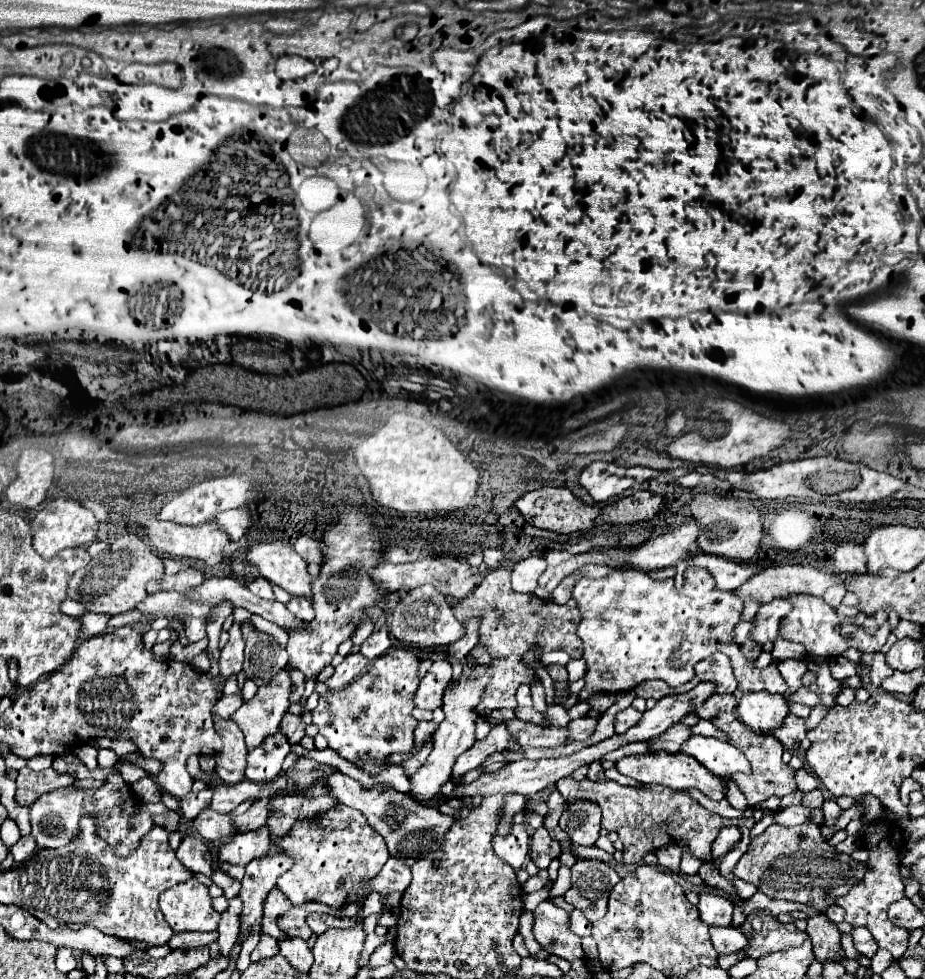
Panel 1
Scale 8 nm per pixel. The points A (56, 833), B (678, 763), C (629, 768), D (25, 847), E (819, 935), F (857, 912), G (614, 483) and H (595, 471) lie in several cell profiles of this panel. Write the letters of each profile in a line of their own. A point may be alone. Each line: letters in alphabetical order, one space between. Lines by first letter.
A
B C
D
E
F
G H

